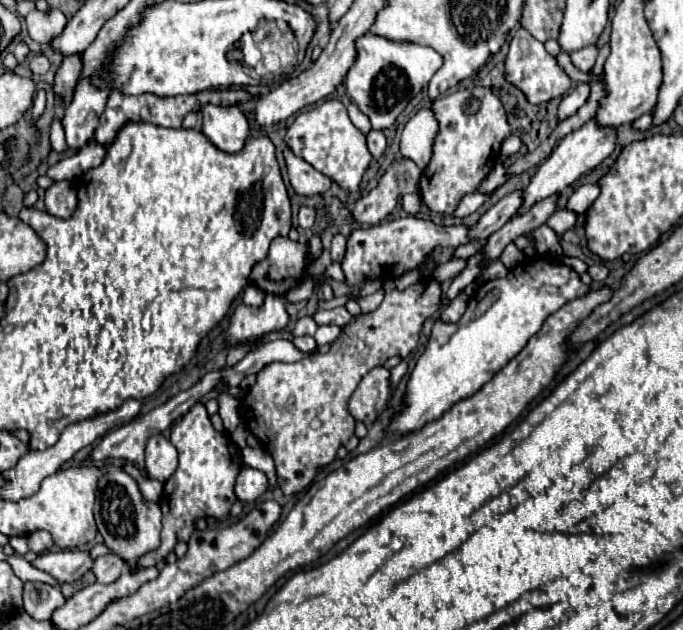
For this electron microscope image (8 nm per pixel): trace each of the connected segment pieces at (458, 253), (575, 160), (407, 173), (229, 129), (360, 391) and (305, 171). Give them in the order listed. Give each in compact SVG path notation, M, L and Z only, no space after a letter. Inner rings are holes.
M480 240L478 244L464 244L464 246L458 246L456 250L454 250L454 256L452 258L468 258L468 256L472 256L478 248L482 247L486 240Z
M590 120L580 130L570 132L564 140L558 142L558 146L554 148L550 158L540 164L540 168L532 176L530 184L522 190L522 210L518 210L516 216L530 210L530 206L534 206L536 202L562 192L566 186L570 186L574 180L578 180L584 172L596 168L602 160L606 160L614 152L614 148L616 148L616 130L608 128L608 126L600 128L596 124L596 120Z
M394 160L378 180L378 186L354 204L354 218L362 226L380 224L394 210L400 196L408 192L418 192L420 174L422 170L412 160Z
M208 104L202 108L202 132L218 150L236 154L246 144L250 128L238 106L224 108Z
M384 366L370 370L366 376L362 376L354 394L350 396L348 412L366 426L370 426L376 420L376 414L388 406L390 398L388 376L390 372Z
M290 148L284 150L284 158L286 158L286 168L288 168L288 178L296 194L314 196L314 194L326 192L332 186L332 180L328 176L314 170L306 160L294 156Z

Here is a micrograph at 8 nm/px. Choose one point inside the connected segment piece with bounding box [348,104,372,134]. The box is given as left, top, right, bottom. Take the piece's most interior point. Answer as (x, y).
(361, 122)

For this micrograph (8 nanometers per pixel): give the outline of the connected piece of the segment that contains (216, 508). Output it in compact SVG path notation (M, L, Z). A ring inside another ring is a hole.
M196 402L180 422L174 422L170 432L170 442L178 450L178 470L164 482L164 492L160 498L162 508L162 542L158 550L142 556L138 566L156 566L166 554L174 550L178 542L188 542L192 526L202 516L222 518L230 512L230 506L238 500L234 494L236 476L242 466L242 454L236 444L228 440L228 434L218 432L206 412L202 402Z

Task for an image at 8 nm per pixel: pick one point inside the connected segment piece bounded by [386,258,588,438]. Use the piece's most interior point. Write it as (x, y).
(505, 313)

